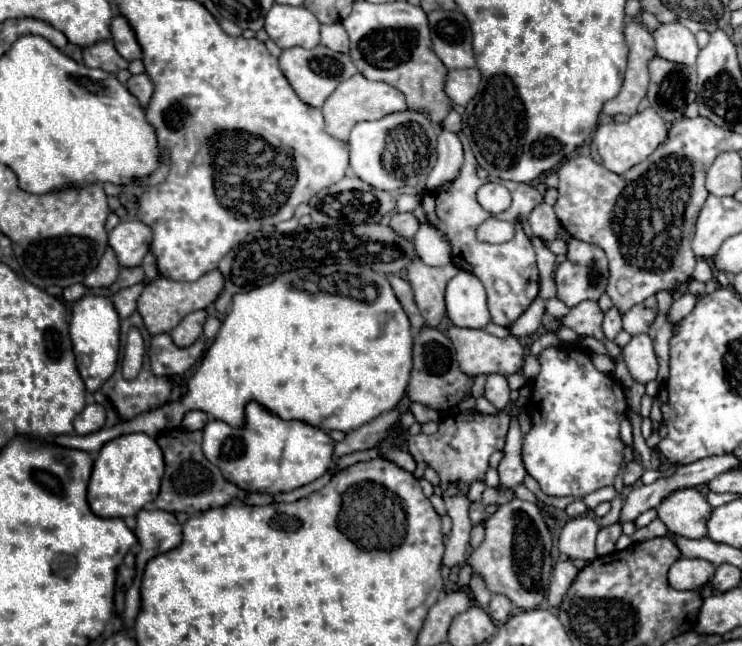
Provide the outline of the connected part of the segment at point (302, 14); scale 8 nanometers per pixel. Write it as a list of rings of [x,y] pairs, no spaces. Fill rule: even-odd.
[[[274,4],[266,16],[264,30],[280,48],[316,48],[320,44],[320,22],[304,6]]]

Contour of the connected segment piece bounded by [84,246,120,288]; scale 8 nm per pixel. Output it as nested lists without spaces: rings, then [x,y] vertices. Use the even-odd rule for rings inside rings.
[[[106,246],[106,252],[100,258],[100,264],[86,276],[84,284],[88,288],[108,288],[118,278],[118,272],[120,272],[120,264],[116,260],[116,254],[112,252],[110,246]]]

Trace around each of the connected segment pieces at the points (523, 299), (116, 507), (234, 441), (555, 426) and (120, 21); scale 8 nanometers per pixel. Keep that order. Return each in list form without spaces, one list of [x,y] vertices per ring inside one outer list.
[[[458,134],[460,136],[460,140],[462,140],[462,144],[464,144],[464,164],[462,164],[462,170],[460,170],[460,174],[452,180],[452,182],[446,182],[446,184],[442,184],[440,188],[436,188],[436,190],[430,190],[430,192],[426,192],[424,194],[424,198],[422,198],[422,208],[424,208],[424,212],[426,212],[426,218],[428,218],[428,222],[432,224],[432,226],[436,226],[436,228],[440,228],[444,234],[446,234],[446,238],[448,238],[448,242],[452,244],[452,262],[458,266],[458,268],[462,268],[462,270],[468,270],[468,272],[472,272],[474,276],[478,276],[478,280],[484,284],[484,288],[486,288],[486,294],[488,294],[488,310],[490,310],[490,316],[492,316],[492,322],[494,324],[498,324],[498,326],[504,326],[504,328],[510,328],[516,320],[518,320],[518,316],[530,306],[530,302],[538,296],[538,268],[536,268],[536,252],[534,252],[534,246],[532,246],[532,242],[530,242],[530,238],[524,234],[524,228],[522,228],[522,220],[526,220],[528,216],[530,216],[530,212],[532,212],[532,208],[536,206],[536,204],[540,204],[542,202],[542,194],[534,188],[534,186],[530,186],[530,184],[524,184],[524,182],[508,182],[508,190],[510,190],[510,194],[512,194],[512,204],[510,204],[510,208],[508,210],[504,210],[504,212],[500,212],[498,216],[494,216],[494,218],[498,218],[498,220],[510,220],[510,222],[516,222],[516,234],[514,234],[514,238],[510,240],[510,246],[494,246],[494,244],[484,244],[484,242],[478,242],[476,240],[476,226],[478,224],[482,224],[486,218],[492,218],[492,214],[490,212],[486,212],[480,204],[478,204],[478,200],[476,200],[476,192],[478,192],[478,188],[484,184],[484,180],[482,178],[478,178],[478,164],[476,164],[476,156],[474,156],[474,152],[472,152],[472,146],[470,146],[470,142],[468,142],[468,138],[464,136],[464,134]]]
[[[126,434],[106,442],[94,462],[94,470],[88,484],[88,504],[96,516],[102,518],[126,518],[152,502],[160,490],[160,478],[164,474],[164,458],[156,440],[148,434]]]
[[[254,400],[246,404],[244,426],[234,428],[222,420],[210,420],[202,440],[204,456],[222,470],[228,482],[246,492],[262,494],[290,492],[326,474],[334,464],[332,446],[334,442],[324,430],[298,420],[280,420]]]
[[[550,346],[546,350],[540,352],[538,356],[540,360],[540,374],[538,378],[534,380],[534,390],[532,390],[532,396],[530,396],[530,404],[528,404],[528,412],[532,416],[532,428],[530,432],[524,436],[524,442],[522,442],[522,460],[524,460],[524,466],[528,470],[528,474],[540,484],[542,492],[546,496],[574,496],[574,498],[580,498],[580,496],[586,496],[598,488],[604,488],[604,486],[610,486],[614,482],[614,476],[618,474],[620,470],[620,462],[622,462],[622,450],[624,450],[624,442],[620,440],[620,422],[626,418],[628,414],[628,404],[626,404],[626,398],[624,398],[624,388],[610,376],[610,374],[602,374],[594,362],[592,362],[592,354],[582,348],[582,346]]]
[[[116,14],[112,20],[112,40],[116,44],[116,50],[126,58],[126,60],[136,60],[142,58],[142,48],[136,40],[136,34],[132,26],[128,24],[126,16]]]

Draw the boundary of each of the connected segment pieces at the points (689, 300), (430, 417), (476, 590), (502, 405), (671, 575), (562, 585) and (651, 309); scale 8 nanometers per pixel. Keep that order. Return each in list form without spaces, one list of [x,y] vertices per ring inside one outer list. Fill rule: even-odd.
[[[685,294],[682,298],[675,300],[669,313],[669,320],[671,323],[675,324],[680,322],[686,316],[692,312],[696,305],[696,296],[692,294]]]
[[[414,402],[410,410],[414,412],[414,416],[416,416],[416,420],[420,424],[424,424],[424,422],[438,422],[440,420],[440,412],[434,410],[434,408],[430,408],[430,406],[424,406],[424,404]]]
[[[476,574],[472,576],[472,580],[470,580],[470,584],[468,584],[468,590],[470,590],[472,598],[478,602],[478,606],[482,606],[482,608],[488,606],[488,602],[490,602],[490,592],[488,592],[488,588],[484,586],[484,582],[482,582]]]
[[[490,374],[486,380],[486,392],[484,396],[494,404],[498,410],[508,410],[512,400],[510,400],[510,386],[506,376],[500,374]]]
[[[680,558],[668,572],[668,582],[676,590],[702,590],[710,584],[716,568],[708,560]]]
[[[558,560],[556,562],[556,566],[552,570],[552,582],[550,582],[550,588],[548,588],[548,604],[552,608],[556,608],[562,602],[562,596],[570,588],[576,572],[578,570],[572,566],[570,560]]]
[[[650,296],[646,298],[644,302],[632,306],[626,314],[624,314],[624,324],[622,328],[626,332],[630,332],[632,336],[640,334],[640,332],[648,332],[650,324],[654,322],[654,316],[658,312],[658,306],[656,306],[656,298]]]

